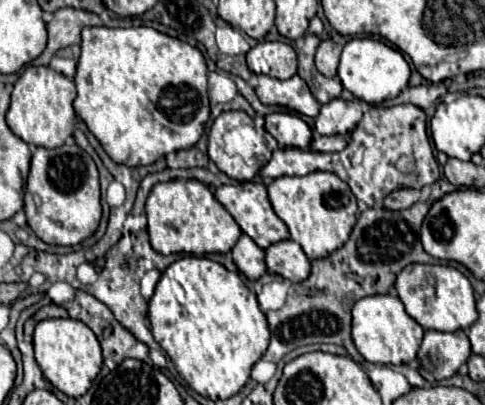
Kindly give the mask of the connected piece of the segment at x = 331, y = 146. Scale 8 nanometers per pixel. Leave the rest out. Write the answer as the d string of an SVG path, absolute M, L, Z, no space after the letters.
M347 132L343 136L317 136L317 140L313 140L311 148L319 150L319 152L339 152L349 142L351 142L351 132Z

